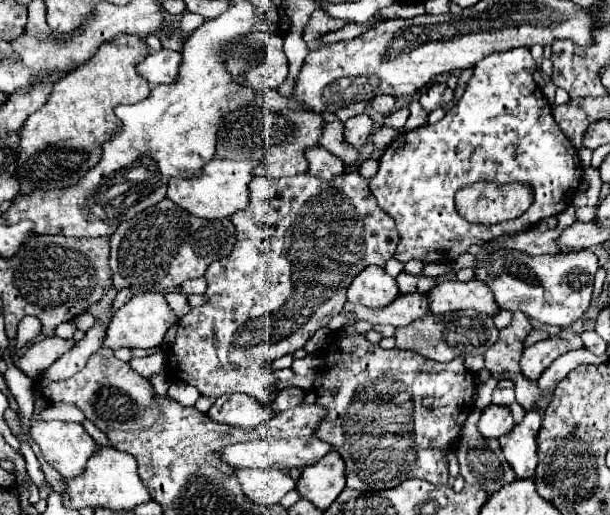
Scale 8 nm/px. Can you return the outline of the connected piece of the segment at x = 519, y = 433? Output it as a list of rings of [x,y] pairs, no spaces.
[[[537,409],[525,413],[523,421],[517,423],[505,437],[499,437],[501,451],[509,461],[511,469],[521,479],[533,479],[537,467],[537,431],[541,429],[541,415]]]

